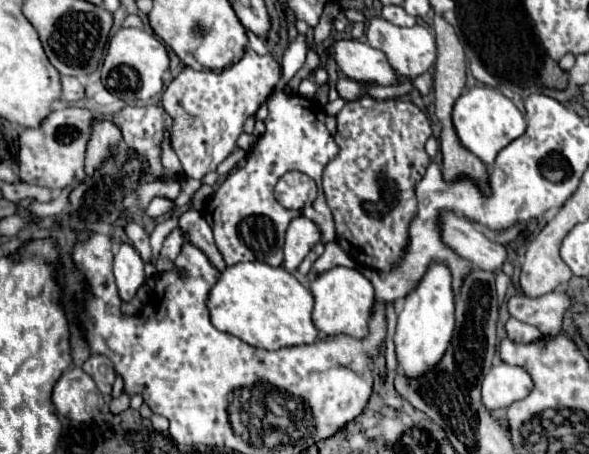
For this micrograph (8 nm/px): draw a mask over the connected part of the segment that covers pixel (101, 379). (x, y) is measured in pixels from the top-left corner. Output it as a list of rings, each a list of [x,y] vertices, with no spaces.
[[[90,354],[90,358],[84,362],[82,370],[96,382],[98,390],[100,390],[104,396],[108,396],[108,394],[112,392],[112,384],[114,384],[116,372],[114,372],[112,362],[110,362],[106,356]]]

